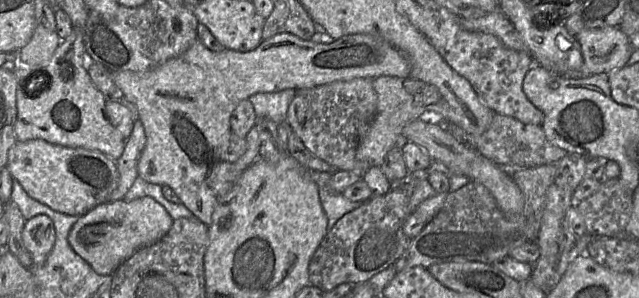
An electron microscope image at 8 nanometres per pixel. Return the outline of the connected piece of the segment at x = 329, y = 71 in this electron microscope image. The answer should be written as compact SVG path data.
M284 32L262 40L256 49L249 52L231 49L214 52L197 38L184 53L153 69L144 72L111 71L111 77L124 96L136 106L138 118L144 127L146 144L138 161L138 176L147 182L173 189L181 203L209 227L218 197L208 186L206 179L229 146L232 133L230 118L241 101L257 93L311 88L355 78L404 78L410 74L411 69L406 56L375 34L352 34L331 43L320 43Z

